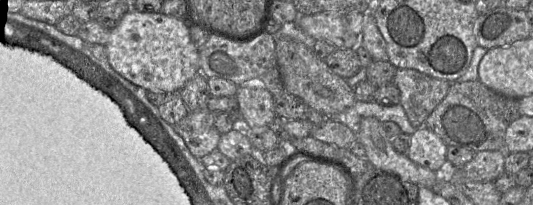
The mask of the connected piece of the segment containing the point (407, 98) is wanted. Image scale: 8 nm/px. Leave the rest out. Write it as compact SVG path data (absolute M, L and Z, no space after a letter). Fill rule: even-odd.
M400 68L396 70L393 83L400 92L400 105L414 128L424 126L451 84L445 79L428 76L414 69Z

